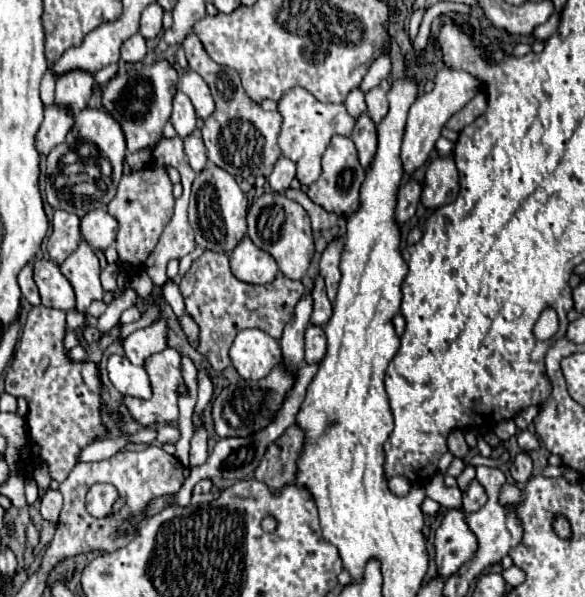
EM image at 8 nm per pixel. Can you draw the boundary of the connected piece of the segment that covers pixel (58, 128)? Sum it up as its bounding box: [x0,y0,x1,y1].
[37,104,73,154]

